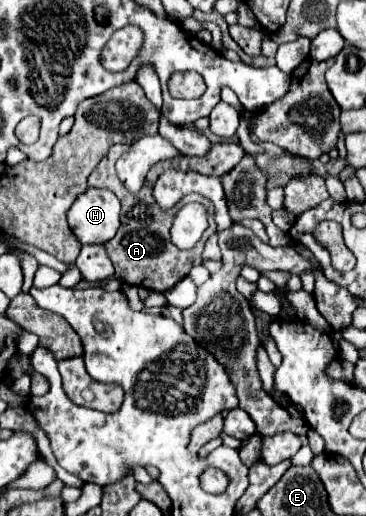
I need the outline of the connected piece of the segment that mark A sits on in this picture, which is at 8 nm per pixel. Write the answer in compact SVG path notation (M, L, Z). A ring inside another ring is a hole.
M114 144L110 148L110 152L104 156L104 160L96 166L96 170L90 174L88 178L88 184L94 186L94 188L108 188L112 190L118 200L122 202L122 214L120 214L120 228L116 232L116 236L112 240L108 240L104 246L106 246L106 252L116 268L116 278L118 280L124 280L126 284L130 286L144 286L152 292L166 292L170 288L174 288L196 264L202 262L200 254L202 254L202 246L204 242L200 240L200 244L196 244L196 248L184 252L180 248L176 248L170 240L170 226L172 226L172 220L176 216L176 212L188 204L190 200L180 200L176 208L172 208L170 212L162 212L156 204L154 204L154 198L152 198L152 186L154 182L158 180L158 176L162 172L166 172L168 168L180 168L180 170L196 170L196 172L206 172L206 174L212 174L212 170L208 172L206 168L202 168L200 164L196 164L196 168L192 168L192 158L178 158L178 160L166 160L166 162L158 162L150 168L148 176L146 176L146 184L144 188L140 190L138 196L132 196L124 186L122 182L118 180L116 176L116 170L114 170L114 162L128 150L128 144Z

